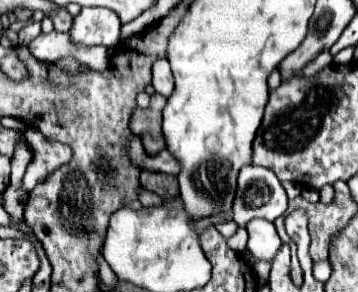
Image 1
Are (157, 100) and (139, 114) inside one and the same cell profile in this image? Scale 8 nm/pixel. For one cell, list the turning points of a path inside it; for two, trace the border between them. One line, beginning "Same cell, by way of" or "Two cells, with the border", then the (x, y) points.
Same cell, by way of (146, 113)

